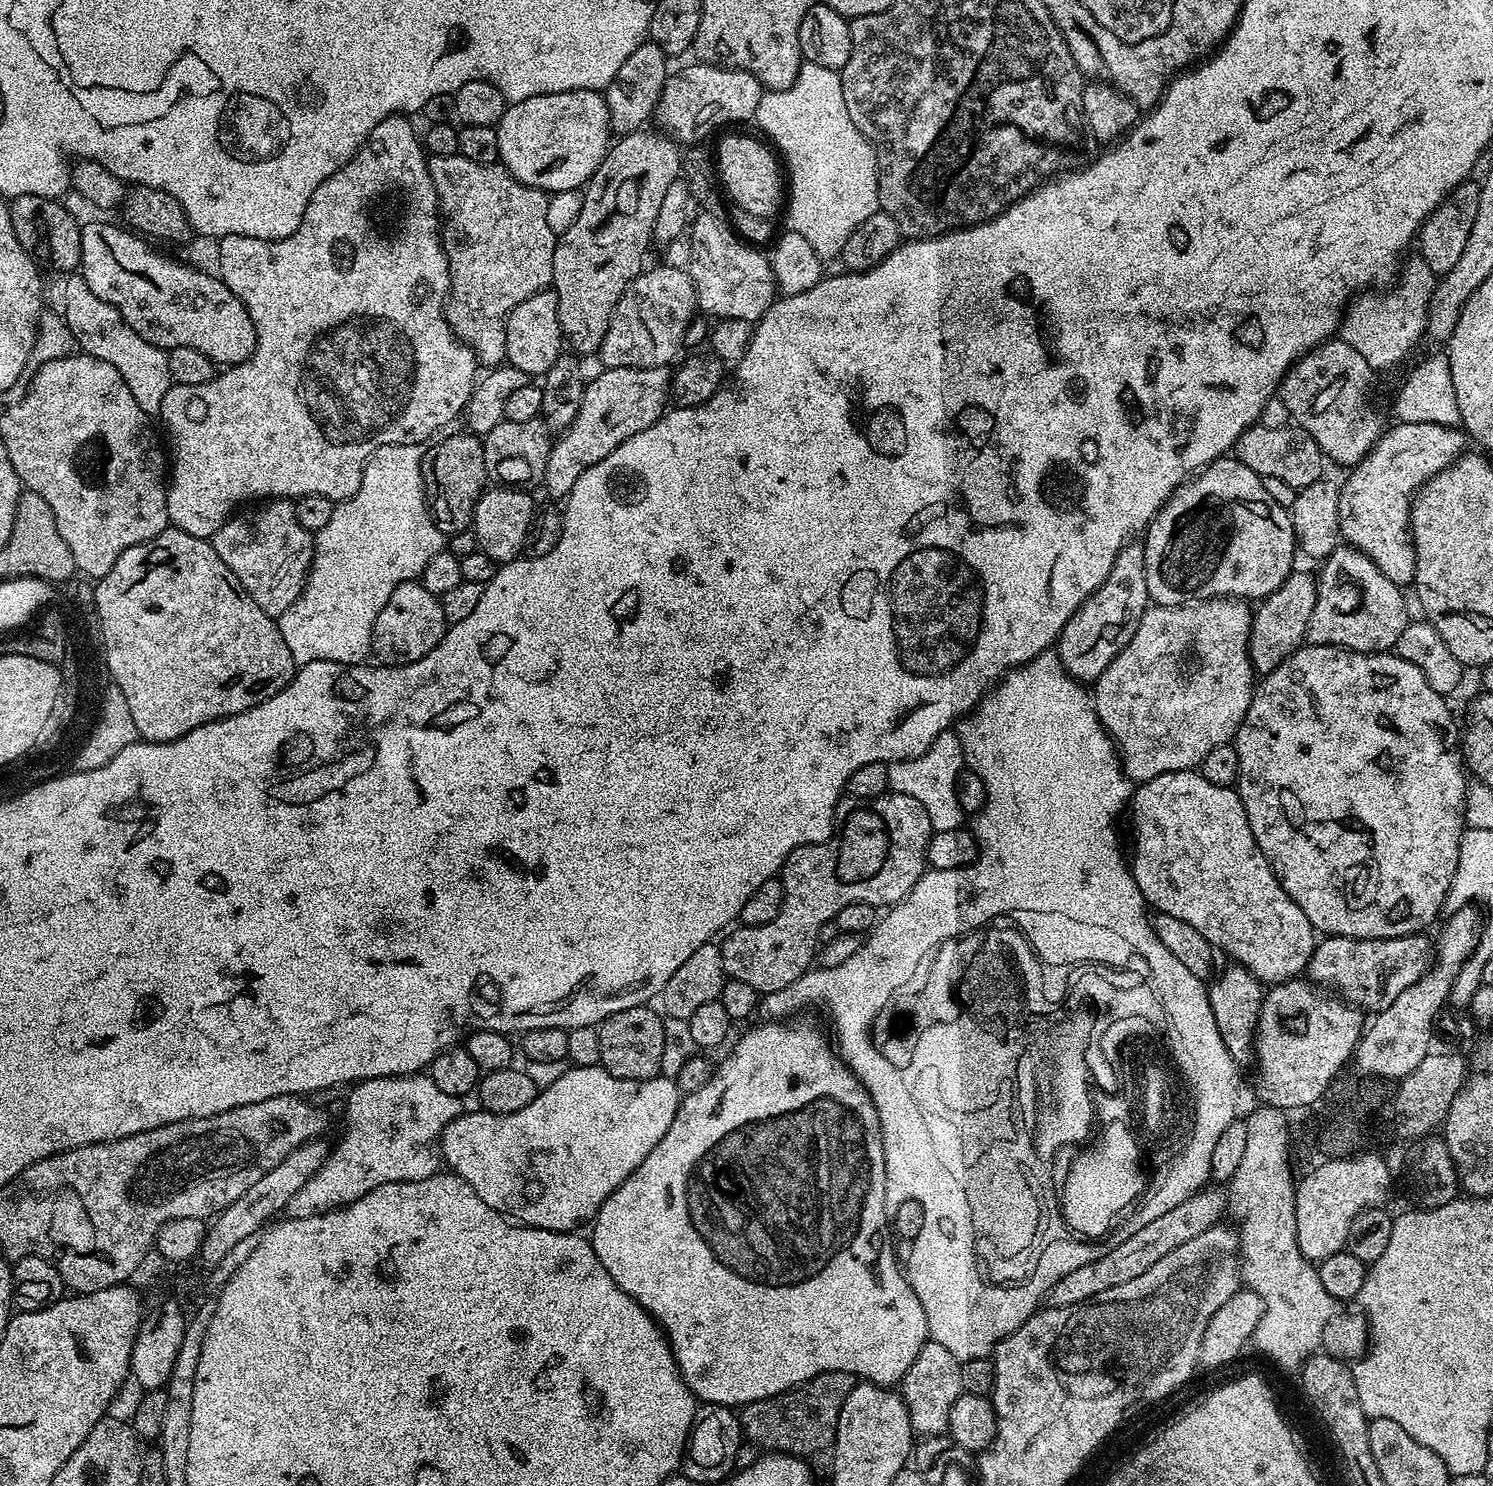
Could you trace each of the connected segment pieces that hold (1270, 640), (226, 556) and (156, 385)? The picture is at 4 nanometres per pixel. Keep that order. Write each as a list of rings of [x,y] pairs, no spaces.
[[[1293,570],[1274,590],[1255,605],[1252,613],[1252,625],[1248,635],[1248,657],[1253,673],[1272,672],[1287,656],[1305,643],[1308,634],[1310,614],[1314,614],[1316,586],[1318,580],[1308,572]]]
[[[272,498],[244,511],[228,517],[216,535],[211,537],[212,548],[218,558],[222,558],[222,562],[234,570],[234,578],[242,582],[246,594],[250,594],[250,598],[262,606],[265,614],[278,618],[290,610],[290,606],[302,594],[308,571],[312,569],[314,536],[299,524],[298,518],[294,518],[291,499]]]
[[[69,275],[62,290],[62,315],[69,326],[77,347],[88,356],[110,362],[130,388],[134,400],[149,416],[159,413],[162,398],[171,388],[167,353],[142,339],[122,319],[121,314],[109,303],[102,301],[87,286],[84,276]]]

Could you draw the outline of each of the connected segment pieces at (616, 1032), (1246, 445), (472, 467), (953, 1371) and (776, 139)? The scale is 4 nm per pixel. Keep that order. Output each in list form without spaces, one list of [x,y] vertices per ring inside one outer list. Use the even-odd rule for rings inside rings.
[[[639,1004],[601,1020],[598,1025],[599,1067],[623,1080],[653,1080],[660,1075],[664,1020],[657,1009],[656,1012],[652,1006]]]
[[[1255,424],[1247,428],[1234,445],[1235,457],[1261,478],[1278,477],[1291,488],[1302,489],[1323,477],[1324,455],[1312,436],[1304,428],[1290,424],[1288,428]]]
[[[461,430],[457,436],[439,440],[437,439],[431,445],[433,448],[429,447],[420,459],[424,496],[428,499],[428,511],[439,524],[441,532],[453,534],[471,525],[478,498],[486,491],[484,480],[489,479],[488,464],[484,461],[484,446],[479,435]]]
[[[929,1339],[928,1343],[918,1350],[918,1358],[914,1358],[914,1366],[906,1370],[904,1379],[898,1385],[898,1391],[904,1398],[908,1408],[913,1433],[917,1437],[939,1436],[948,1427],[950,1406],[959,1398],[962,1392],[961,1361],[946,1350],[937,1340]]]
[[[801,63],[798,78],[794,78],[790,87],[777,92],[768,90],[761,95],[754,120],[760,123],[761,130],[765,132],[763,135],[779,149],[782,156],[784,151],[786,172],[792,175],[792,197],[786,200],[787,227],[802,234],[802,238],[814,246],[814,254],[821,258],[839,257],[842,246],[846,246],[846,238],[850,238],[850,234],[854,234],[854,230],[862,226],[862,222],[866,222],[866,218],[870,218],[870,214],[877,212],[880,206],[876,156],[858,126],[850,122],[850,110],[846,110],[846,102],[842,98],[839,72],[826,70],[826,66]]]

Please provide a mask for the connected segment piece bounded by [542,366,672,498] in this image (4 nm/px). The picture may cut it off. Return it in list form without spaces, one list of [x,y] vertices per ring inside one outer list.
[[[605,368],[584,387],[581,406],[572,425],[555,437],[548,449],[542,488],[552,496],[567,497],[574,482],[590,466],[602,462],[622,442],[654,426],[670,404],[672,372],[659,368]]]

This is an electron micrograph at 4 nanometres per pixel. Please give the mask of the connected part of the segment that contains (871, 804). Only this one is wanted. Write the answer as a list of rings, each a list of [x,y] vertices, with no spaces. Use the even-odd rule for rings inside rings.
[[[889,790],[883,796],[875,796],[869,800],[845,795],[836,804],[831,838],[821,844],[807,844],[796,848],[788,856],[782,869],[784,897],[782,910],[778,910],[778,918],[774,918],[774,922],[766,922],[766,926],[744,926],[739,929],[741,932],[729,931],[723,937],[720,953],[725,977],[746,982],[761,994],[777,992],[793,984],[799,976],[813,967],[818,956],[818,930],[833,923],[842,906],[850,906],[850,902],[891,906],[910,894],[920,875],[926,871],[928,839],[932,837],[932,833],[930,818],[922,802],[917,802],[906,794]]]

